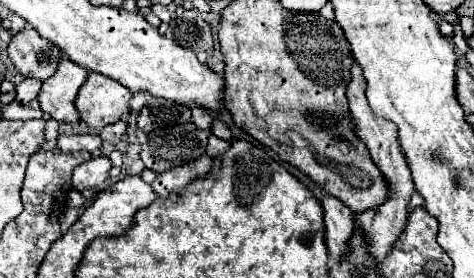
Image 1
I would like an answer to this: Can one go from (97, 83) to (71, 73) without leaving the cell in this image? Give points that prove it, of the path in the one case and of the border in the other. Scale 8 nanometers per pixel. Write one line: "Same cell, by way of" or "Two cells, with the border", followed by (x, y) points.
Two cells, with the border (59, 123), (74, 123), (79, 120), (80, 112), (76, 108), (75, 101), (82, 84), (85, 84), (88, 79), (89, 71)

